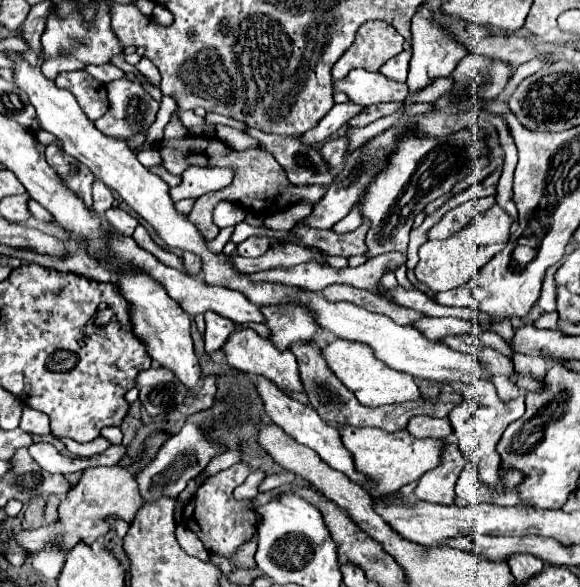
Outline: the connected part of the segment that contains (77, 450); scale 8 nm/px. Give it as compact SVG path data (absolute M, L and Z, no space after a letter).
M103 436L87 442L87 444L79 444L79 442L73 442L71 438L63 438L63 444L67 446L67 450L73 456L97 456L97 454L105 452L111 446L111 442L107 438L103 438Z

